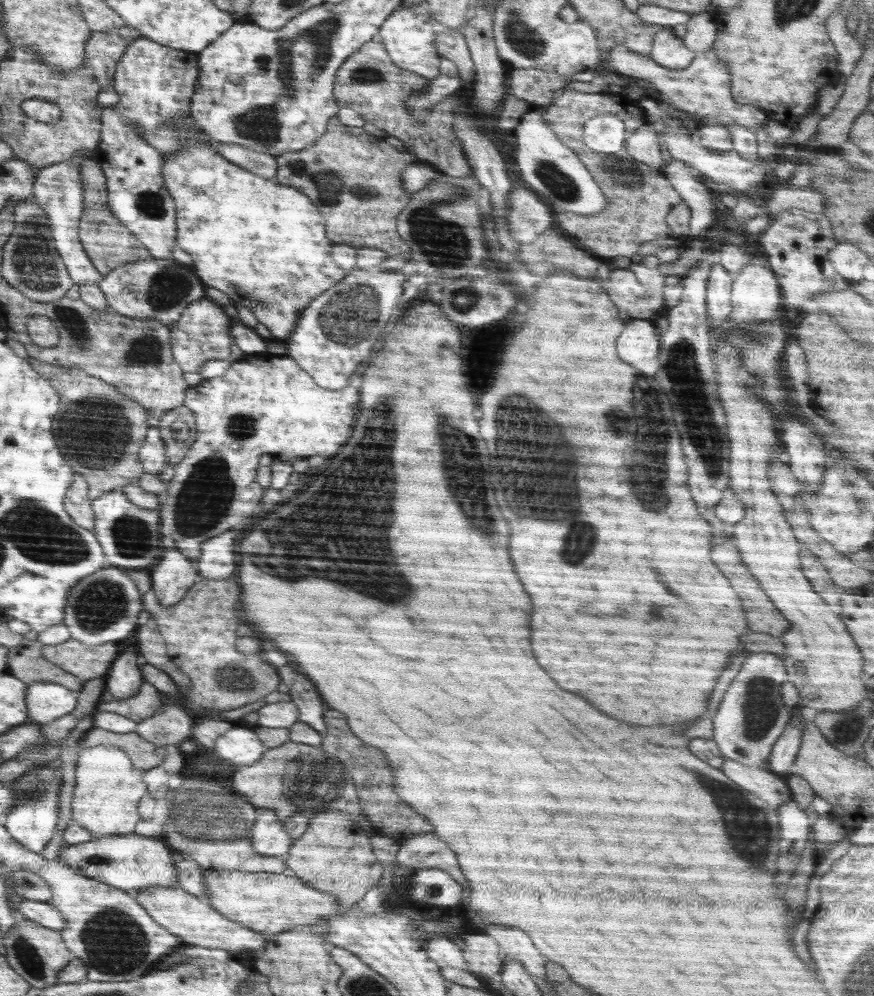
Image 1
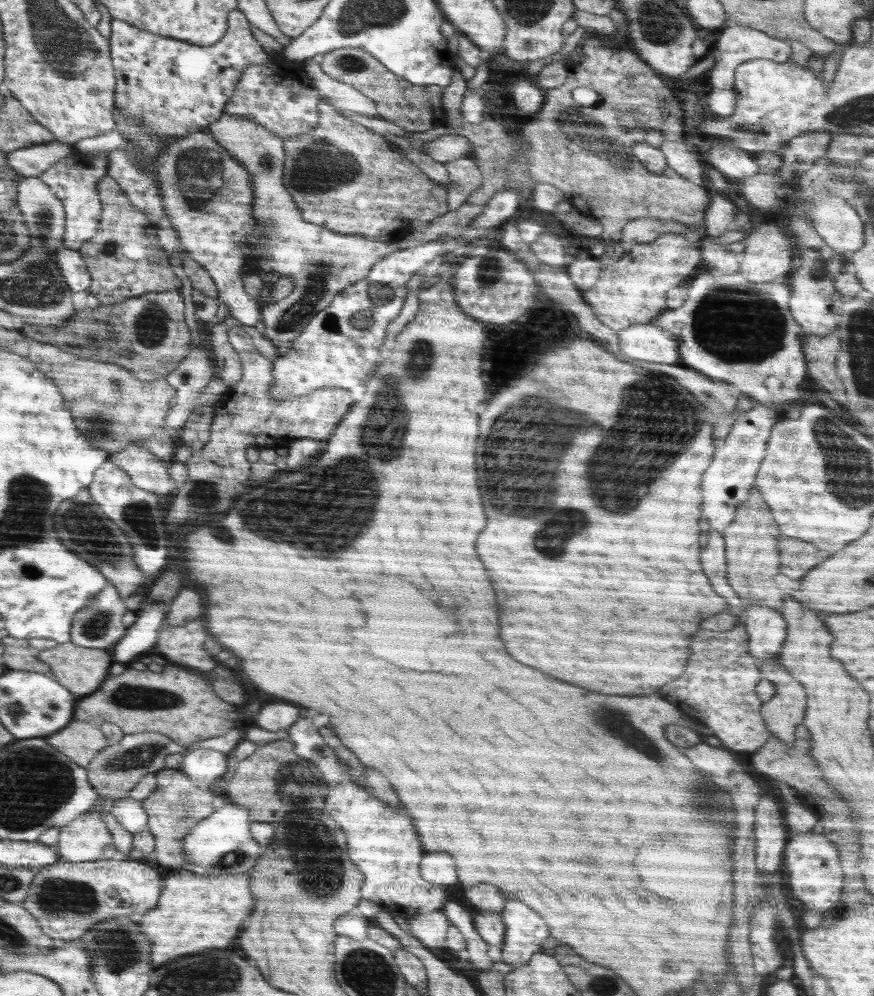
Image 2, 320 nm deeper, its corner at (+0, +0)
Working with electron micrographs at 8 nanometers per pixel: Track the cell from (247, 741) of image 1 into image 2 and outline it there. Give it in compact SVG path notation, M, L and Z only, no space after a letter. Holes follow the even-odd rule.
M195 749L186 752L179 770L200 788L207 789L208 784L212 784L218 776L229 776L232 765L226 753L212 749Z

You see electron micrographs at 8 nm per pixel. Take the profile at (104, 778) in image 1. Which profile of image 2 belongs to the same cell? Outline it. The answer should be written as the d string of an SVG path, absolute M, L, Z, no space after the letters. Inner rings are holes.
M89 810L61 827L58 842L59 860L88 862L100 859L121 859L111 831L99 812Z

